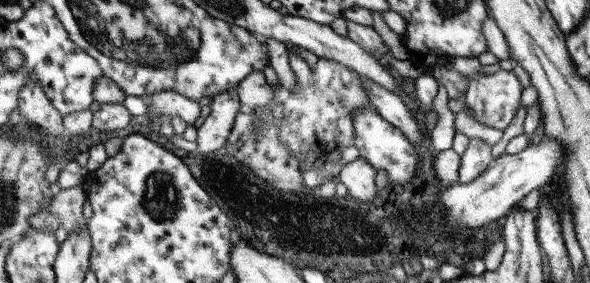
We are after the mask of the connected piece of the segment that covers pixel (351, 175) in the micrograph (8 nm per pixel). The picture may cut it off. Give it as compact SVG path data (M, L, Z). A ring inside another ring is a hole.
M364 157L345 163L340 169L339 180L356 201L372 204L378 194L382 194L376 186L376 167Z

